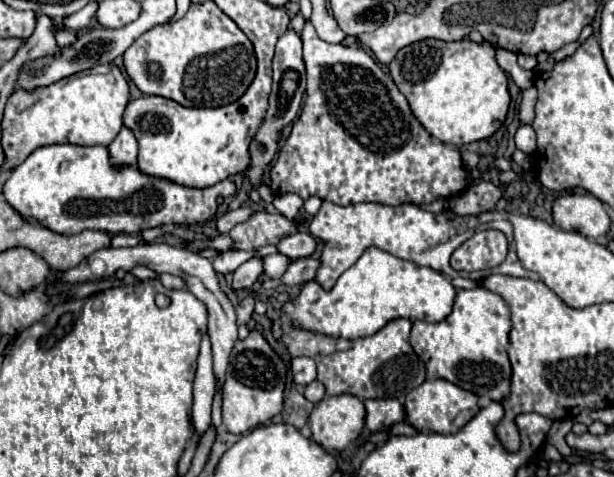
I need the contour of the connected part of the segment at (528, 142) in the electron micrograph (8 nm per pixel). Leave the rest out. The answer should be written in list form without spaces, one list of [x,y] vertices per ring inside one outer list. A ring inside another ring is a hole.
[[[522,125],[516,131],[516,149],[524,151],[526,155],[532,155],[536,149],[536,133],[530,125]]]

